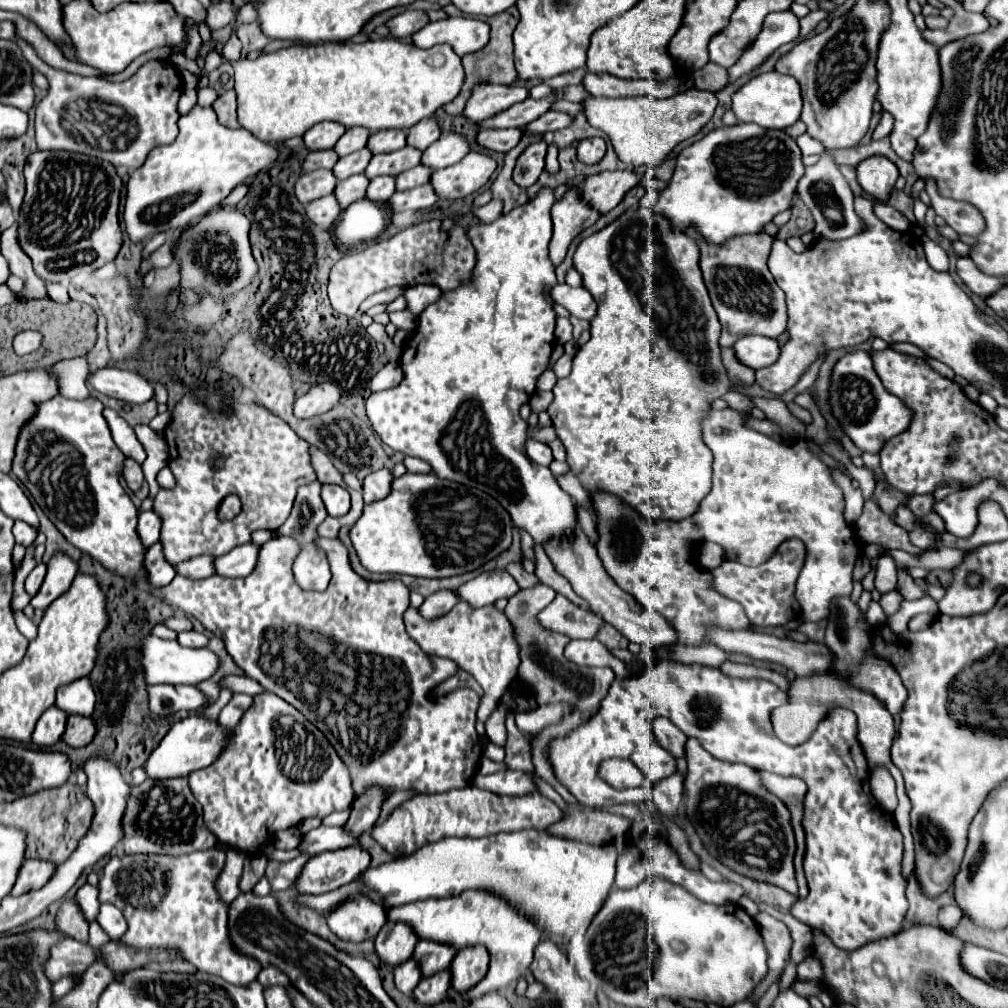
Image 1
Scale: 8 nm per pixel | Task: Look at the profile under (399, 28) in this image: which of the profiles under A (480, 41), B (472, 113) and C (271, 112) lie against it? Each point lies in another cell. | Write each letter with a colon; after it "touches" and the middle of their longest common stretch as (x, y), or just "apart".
A: touches (420, 29)
B: apart
C: touches (399, 38)

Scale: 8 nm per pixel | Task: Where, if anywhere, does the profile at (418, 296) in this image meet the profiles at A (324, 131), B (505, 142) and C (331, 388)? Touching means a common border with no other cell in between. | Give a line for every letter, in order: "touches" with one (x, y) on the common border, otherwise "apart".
A: apart
B: apart
C: apart

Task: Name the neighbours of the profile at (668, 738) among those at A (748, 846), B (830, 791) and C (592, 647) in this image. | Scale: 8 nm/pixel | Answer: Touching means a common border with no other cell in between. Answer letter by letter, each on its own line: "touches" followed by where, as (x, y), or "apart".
A: touches (685, 748)
B: touches (671, 723)
C: apart

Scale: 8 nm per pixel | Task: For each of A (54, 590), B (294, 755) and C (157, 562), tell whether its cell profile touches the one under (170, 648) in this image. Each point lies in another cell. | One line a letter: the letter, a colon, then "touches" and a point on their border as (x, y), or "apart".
A: apart
B: apart
C: apart

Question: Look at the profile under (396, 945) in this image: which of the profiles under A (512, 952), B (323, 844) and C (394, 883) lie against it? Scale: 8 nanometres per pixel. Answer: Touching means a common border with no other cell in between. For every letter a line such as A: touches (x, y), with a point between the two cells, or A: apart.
A: touches (406, 924)
B: apart
C: apart

